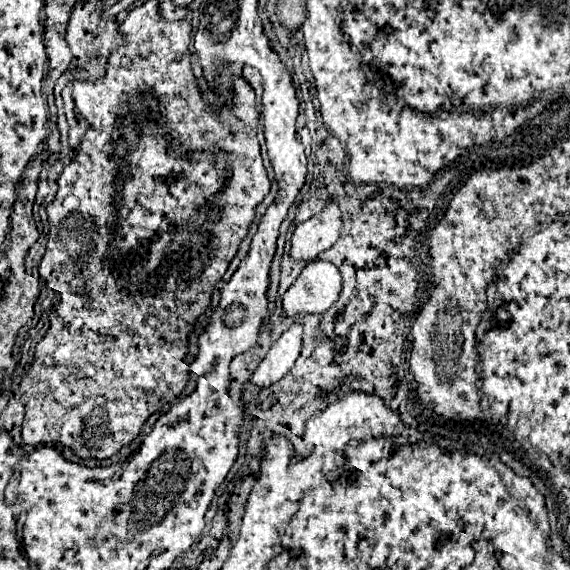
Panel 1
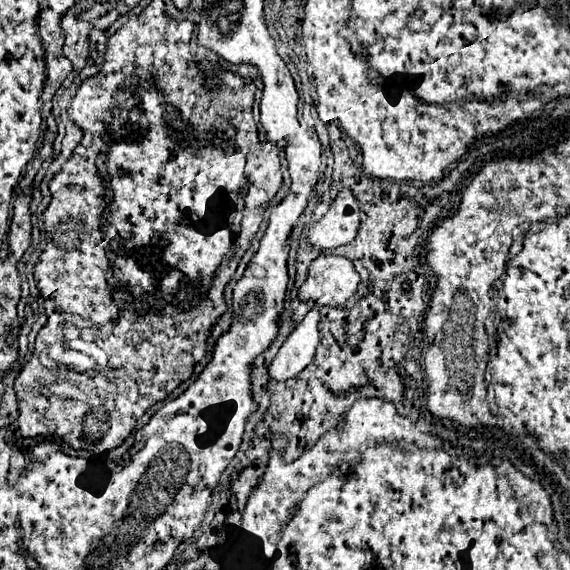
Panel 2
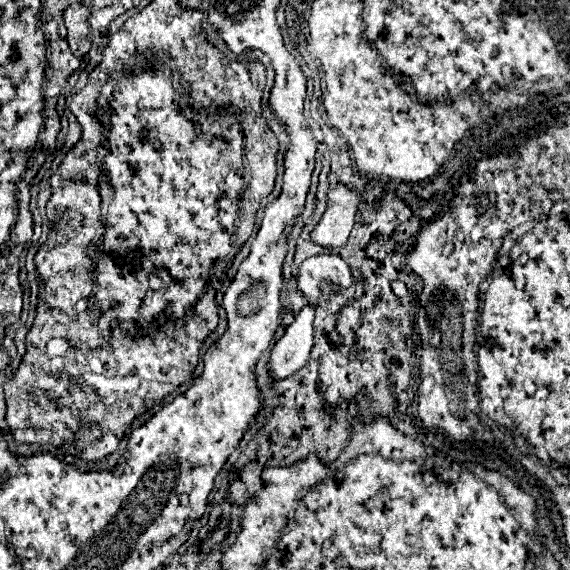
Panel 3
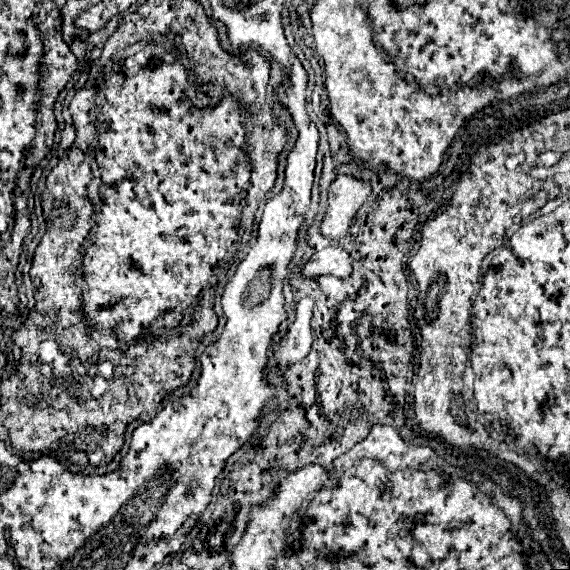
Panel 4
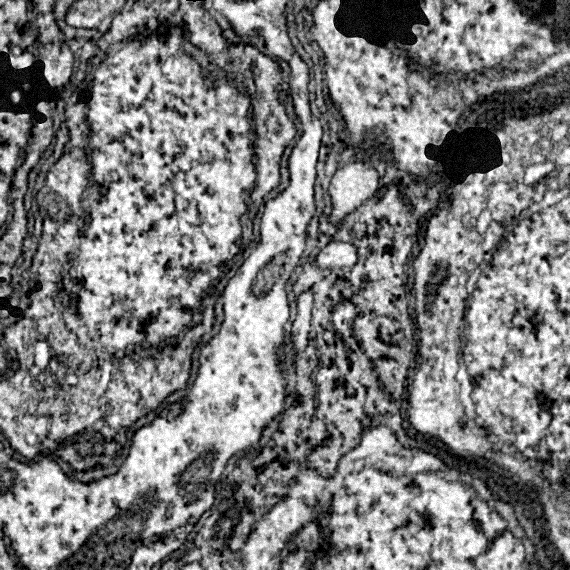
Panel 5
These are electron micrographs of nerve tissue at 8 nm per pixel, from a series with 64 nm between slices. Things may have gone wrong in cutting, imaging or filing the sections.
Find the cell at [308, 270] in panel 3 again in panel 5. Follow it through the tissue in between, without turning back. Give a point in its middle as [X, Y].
[337, 254]

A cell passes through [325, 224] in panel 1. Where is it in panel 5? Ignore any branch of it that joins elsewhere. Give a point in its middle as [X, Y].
[354, 182]

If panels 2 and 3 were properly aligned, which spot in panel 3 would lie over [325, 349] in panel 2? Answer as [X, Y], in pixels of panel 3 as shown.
[318, 353]

